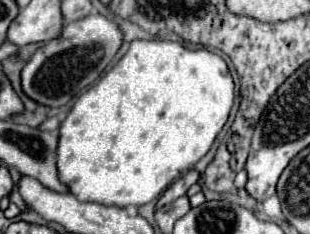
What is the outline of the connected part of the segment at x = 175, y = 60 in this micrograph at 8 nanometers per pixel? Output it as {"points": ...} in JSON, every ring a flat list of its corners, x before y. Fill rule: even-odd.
{"points":[[162,39,132,41,128,53,96,85,92,85,86,93,80,95,80,99,74,103,68,117,62,121,62,125,60,125,60,143,58,143,58,177,62,179,62,183,68,183,70,193,80,201,94,201,94,203,100,203,100,205,116,205,116,207,146,205,152,199,156,199,160,193,164,193,166,187,174,179,184,175,194,163,198,163,208,153,208,149,212,147,216,135,222,131,222,127,228,121,232,103,234,103,234,81,232,81,232,75,228,71,226,61,220,55,216,55,216,53,204,49,204,47,188,49,180,43,162,41]]}

